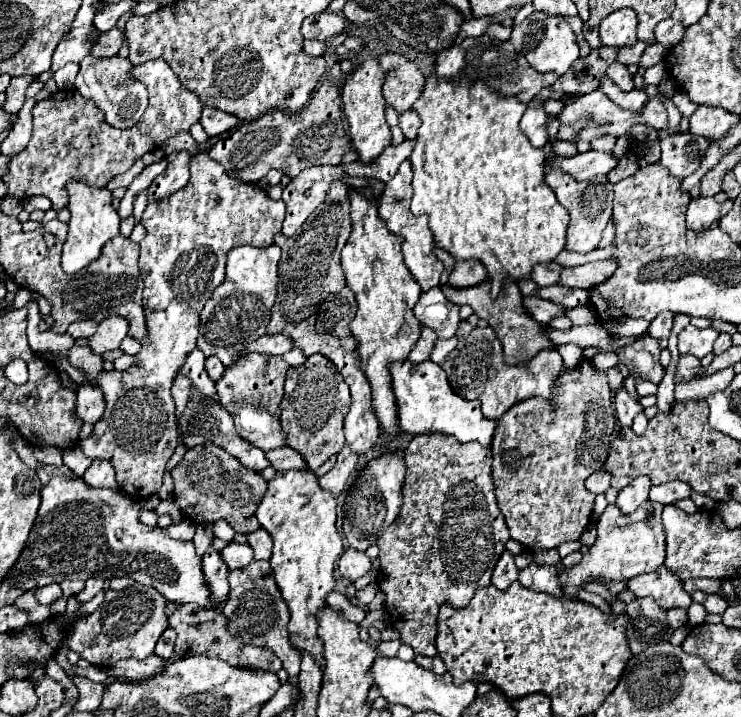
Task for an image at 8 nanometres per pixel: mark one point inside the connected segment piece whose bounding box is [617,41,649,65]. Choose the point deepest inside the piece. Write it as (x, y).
(627, 55)

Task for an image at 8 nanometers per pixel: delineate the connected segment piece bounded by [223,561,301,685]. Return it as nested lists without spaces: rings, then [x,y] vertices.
[[[253,561],[245,569],[231,571],[229,583],[231,583],[231,593],[223,609],[223,615],[229,621],[229,633],[239,635],[243,643],[257,645],[257,647],[269,647],[283,661],[283,669],[287,671],[287,681],[291,685],[299,685],[297,677],[299,677],[301,653],[289,643],[289,633],[287,633],[289,609],[273,579],[273,569],[269,561]]]

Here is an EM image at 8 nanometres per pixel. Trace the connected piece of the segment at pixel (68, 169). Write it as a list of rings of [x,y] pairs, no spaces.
[[[147,61],[139,67],[133,69],[133,77],[137,81],[143,81],[149,89],[149,107],[143,113],[141,121],[133,127],[133,129],[115,129],[105,121],[103,111],[89,99],[83,99],[83,95],[77,89],[63,89],[57,91],[55,95],[51,95],[45,101],[39,101],[37,107],[33,109],[33,137],[29,141],[29,145],[15,157],[11,157],[9,163],[9,171],[1,177],[7,185],[7,195],[23,199],[33,197],[33,195],[45,195],[47,199],[51,199],[53,209],[65,209],[67,205],[67,195],[65,195],[65,183],[75,177],[83,183],[89,183],[91,187],[107,187],[107,183],[115,177],[125,173],[139,157],[143,157],[145,153],[155,151],[165,139],[173,137],[179,131],[189,131],[191,125],[195,125],[201,117],[201,109],[203,103],[199,101],[199,97],[187,89],[183,89],[183,85],[179,83],[179,79],[175,77],[175,73],[165,65],[165,61]]]

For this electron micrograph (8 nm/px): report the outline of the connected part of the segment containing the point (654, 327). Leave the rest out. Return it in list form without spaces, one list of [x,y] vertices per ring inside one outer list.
[[[671,311],[659,313],[659,315],[651,321],[647,333],[649,333],[651,337],[655,337],[655,339],[661,339],[661,337],[667,339],[667,337],[671,335],[671,329],[673,329],[673,319],[675,319],[675,313],[671,313]]]

